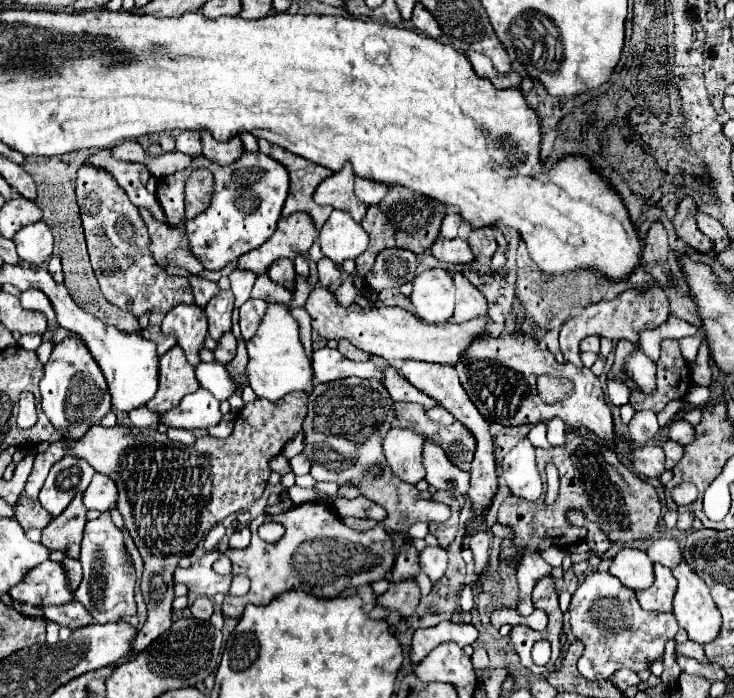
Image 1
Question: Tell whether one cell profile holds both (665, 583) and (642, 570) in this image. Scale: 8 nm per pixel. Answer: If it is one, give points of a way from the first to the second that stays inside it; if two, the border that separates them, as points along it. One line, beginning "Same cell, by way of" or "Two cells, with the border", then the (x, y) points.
Two cells, with the border (636, 592), (644, 589), (649, 589), (653, 585), (653, 582), (655, 581), (653, 563)

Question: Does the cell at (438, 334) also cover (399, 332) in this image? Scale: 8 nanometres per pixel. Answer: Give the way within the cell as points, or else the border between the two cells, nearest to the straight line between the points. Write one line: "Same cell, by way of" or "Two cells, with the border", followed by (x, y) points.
Same cell, by way of (418, 337)

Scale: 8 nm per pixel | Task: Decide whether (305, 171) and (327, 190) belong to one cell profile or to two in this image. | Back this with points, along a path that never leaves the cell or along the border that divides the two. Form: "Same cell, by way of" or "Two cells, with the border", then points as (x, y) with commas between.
Two cells, with the border (333, 172), (331, 177), (324, 179), (318, 185), (313, 196), (314, 201), (318, 205), (330, 206), (333, 207), (333, 210)

